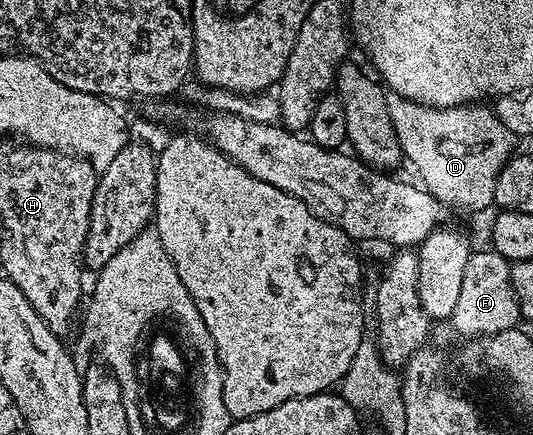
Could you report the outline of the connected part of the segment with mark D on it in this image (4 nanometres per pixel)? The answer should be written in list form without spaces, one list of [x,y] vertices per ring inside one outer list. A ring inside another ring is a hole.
[[[392,93],[386,94],[385,107],[389,111],[389,123],[397,126],[396,134],[403,142],[404,154],[409,154],[418,177],[422,179],[418,180],[426,191],[434,195],[442,205],[454,203],[457,207],[470,207],[473,211],[494,206],[493,198],[499,173],[515,154],[515,148],[513,148],[515,136],[511,129],[507,129],[507,125],[503,125],[503,121],[499,121],[496,113],[490,108],[488,111],[485,105],[428,107]]]

